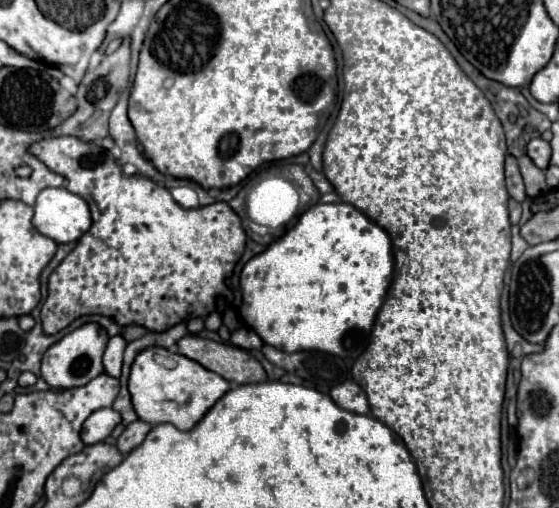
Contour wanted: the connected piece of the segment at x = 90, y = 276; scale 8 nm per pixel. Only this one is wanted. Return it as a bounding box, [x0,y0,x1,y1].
[31,137,247,335]

